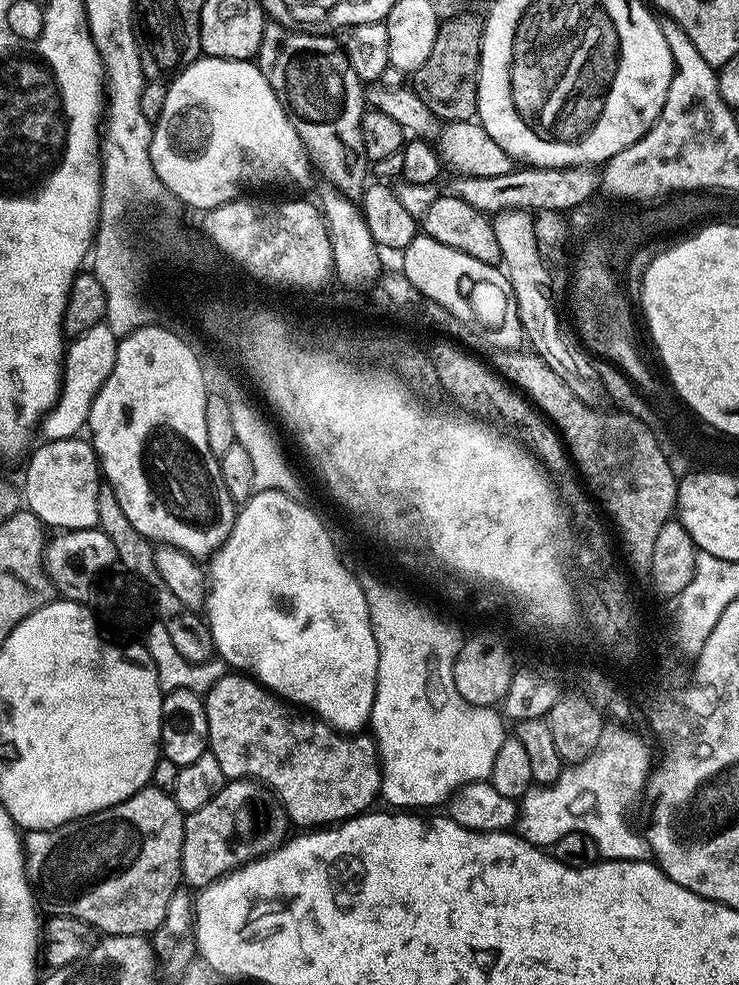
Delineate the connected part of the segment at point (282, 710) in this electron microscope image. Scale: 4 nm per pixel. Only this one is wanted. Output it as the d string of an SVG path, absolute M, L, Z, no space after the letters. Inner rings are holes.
M227 674L218 678L203 693L203 698L208 751L218 758L225 781L249 779L259 782L279 800L289 821L300 827L297 829L316 830L321 826L336 826L375 805L372 803L380 796L381 768L380 751L371 735L340 732L319 716L280 699L247 674Z

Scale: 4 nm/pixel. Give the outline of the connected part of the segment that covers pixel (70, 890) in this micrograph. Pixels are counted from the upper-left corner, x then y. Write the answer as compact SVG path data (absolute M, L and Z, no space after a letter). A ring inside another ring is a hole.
M149 786L138 790L130 798L118 802L101 812L95 812L89 816L83 816L80 820L71 820L57 828L47 828L37 832L28 832L23 837L24 846L24 872L28 875L28 883L32 886L33 893L38 894L38 904L41 909L45 908L48 916L69 916L86 922L97 933L104 936L143 936L155 932L158 926L166 918L166 910L170 906L170 898L178 891L182 884L182 873L186 867L184 861L184 830L186 827L186 813L180 809L178 802L170 792L163 792L161 788Z

